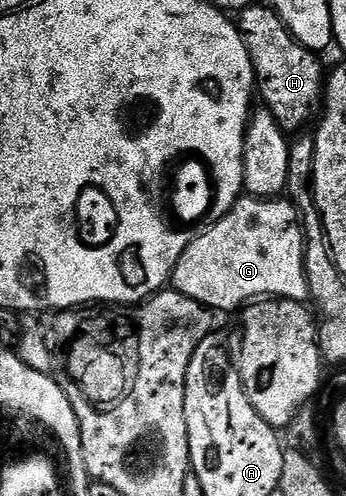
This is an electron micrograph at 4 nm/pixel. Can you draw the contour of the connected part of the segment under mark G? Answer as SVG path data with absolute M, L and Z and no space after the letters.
M243 195L211 228L205 228L180 254L172 277L173 291L200 302L208 310L237 313L243 306L259 298L279 300L310 300L310 287L304 270L305 239L298 209L286 198L259 198Z

